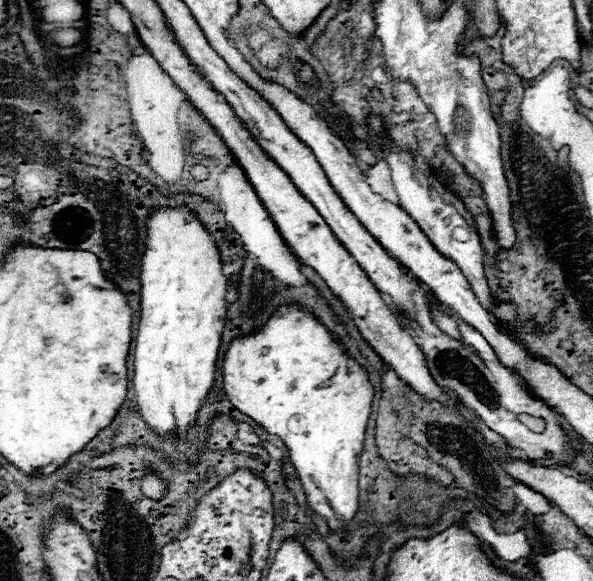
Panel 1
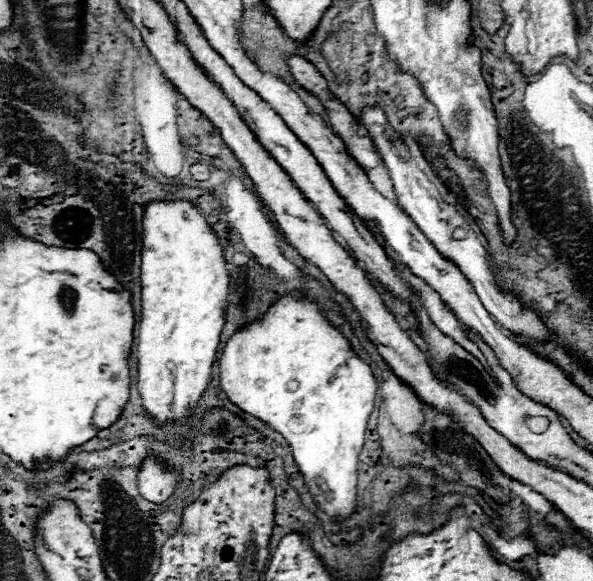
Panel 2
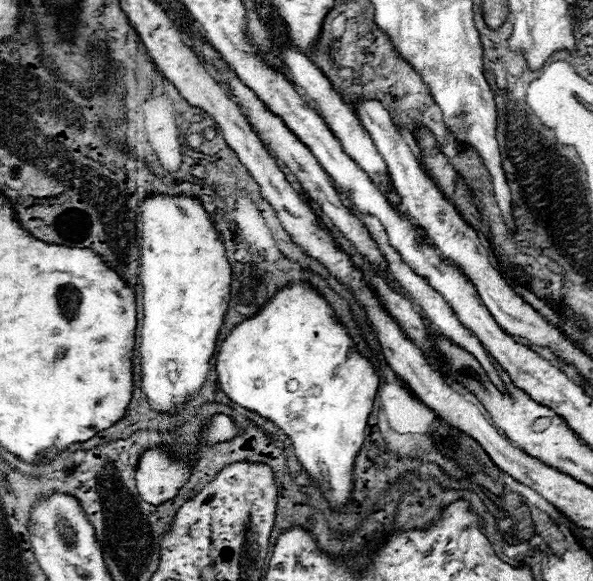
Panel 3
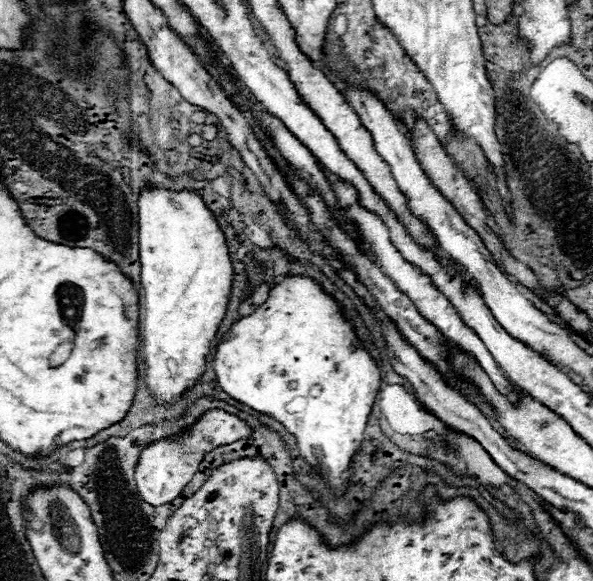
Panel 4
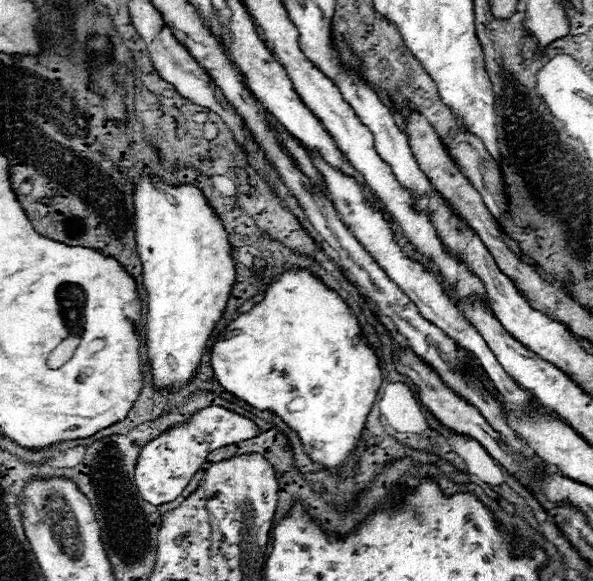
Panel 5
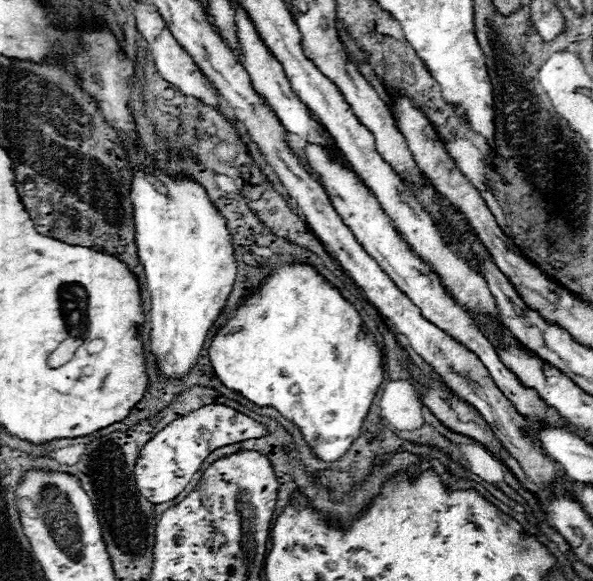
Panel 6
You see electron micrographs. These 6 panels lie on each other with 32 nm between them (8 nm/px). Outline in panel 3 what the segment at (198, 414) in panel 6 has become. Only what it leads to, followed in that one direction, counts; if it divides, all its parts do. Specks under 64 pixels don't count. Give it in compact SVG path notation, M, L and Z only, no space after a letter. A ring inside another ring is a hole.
M216 416L202 434L204 434L208 440L212 440L212 442L220 442L220 440L230 440L230 438L234 438L234 436L238 434L238 430L240 430L240 428L238 428L228 416ZM160 448L148 450L142 456L136 472L136 484L140 496L154 506L174 498L178 488L186 480L188 480L188 470L184 468L184 464L172 460Z

